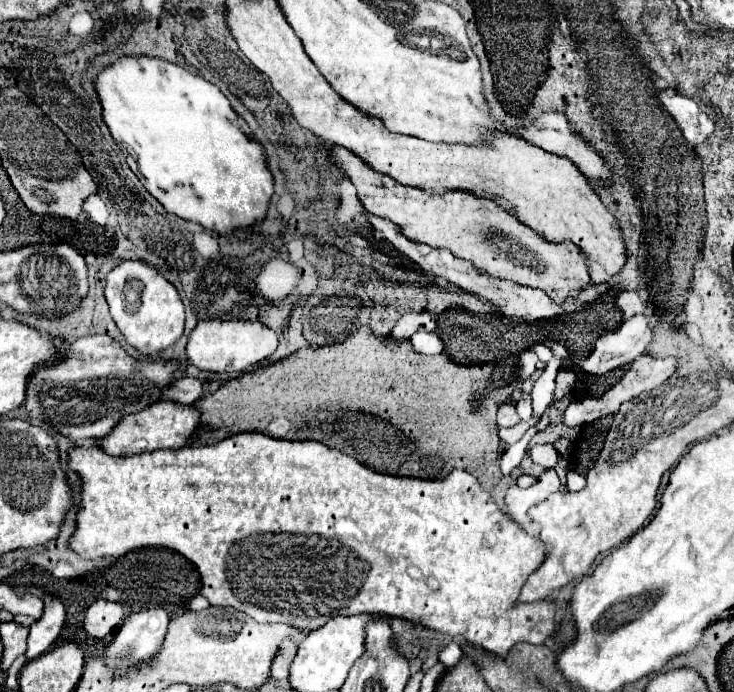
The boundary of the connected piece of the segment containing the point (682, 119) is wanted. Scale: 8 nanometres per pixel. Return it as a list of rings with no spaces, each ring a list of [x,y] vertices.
[[[669,88],[669,92],[665,92],[665,90],[659,92],[659,100],[665,106],[665,110],[669,110],[669,114],[675,118],[685,140],[691,146],[703,144],[715,130],[715,120],[711,116],[707,116],[697,106],[695,100],[679,94],[677,90]]]

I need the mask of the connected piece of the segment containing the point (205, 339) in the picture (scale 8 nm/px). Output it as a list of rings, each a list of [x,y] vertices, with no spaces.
[[[199,320],[189,334],[187,360],[201,370],[215,374],[243,374],[247,368],[263,362],[277,348],[277,334],[259,320]]]

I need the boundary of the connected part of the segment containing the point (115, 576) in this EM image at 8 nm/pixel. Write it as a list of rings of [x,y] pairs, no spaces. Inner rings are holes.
[[[167,548],[131,550],[125,556],[117,558],[111,566],[91,570],[73,580],[59,580],[51,574],[37,576],[37,572],[35,572],[35,578],[41,578],[35,582],[45,582],[45,590],[51,596],[55,596],[57,600],[61,600],[65,606],[67,618],[65,618],[59,638],[75,640],[79,644],[85,644],[85,640],[87,640],[87,634],[83,630],[83,614],[99,598],[109,598],[109,600],[123,604],[123,608],[129,614],[147,610],[151,606],[163,606],[163,608],[167,608],[169,614],[177,616],[177,614],[187,612],[185,602],[199,592],[199,574],[193,568],[193,564],[189,564],[189,560],[185,560],[183,556],[179,556],[177,552],[167,550]]]

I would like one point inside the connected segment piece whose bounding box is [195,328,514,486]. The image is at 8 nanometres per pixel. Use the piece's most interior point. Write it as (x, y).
(448, 411)

